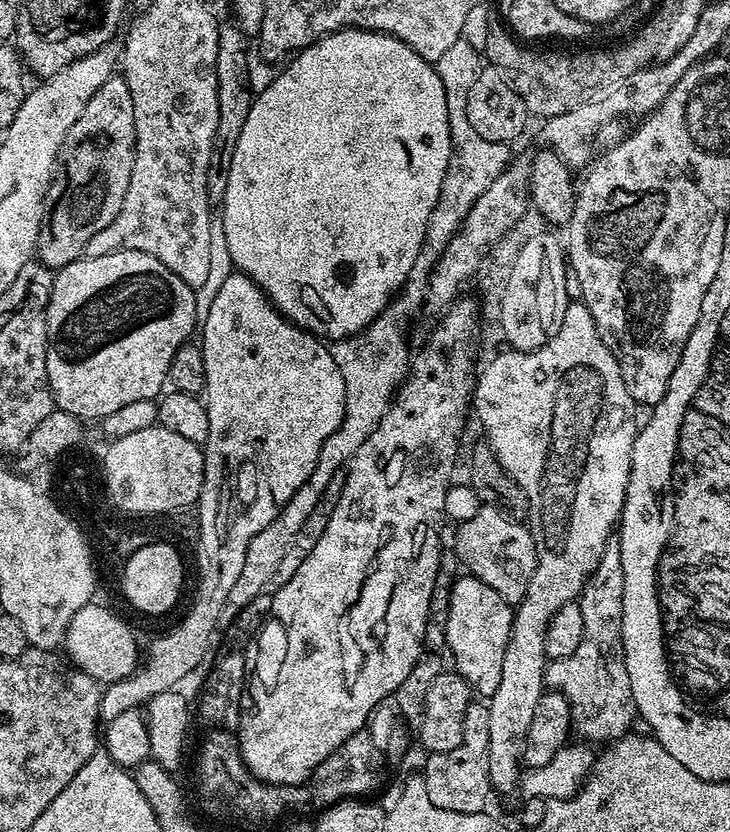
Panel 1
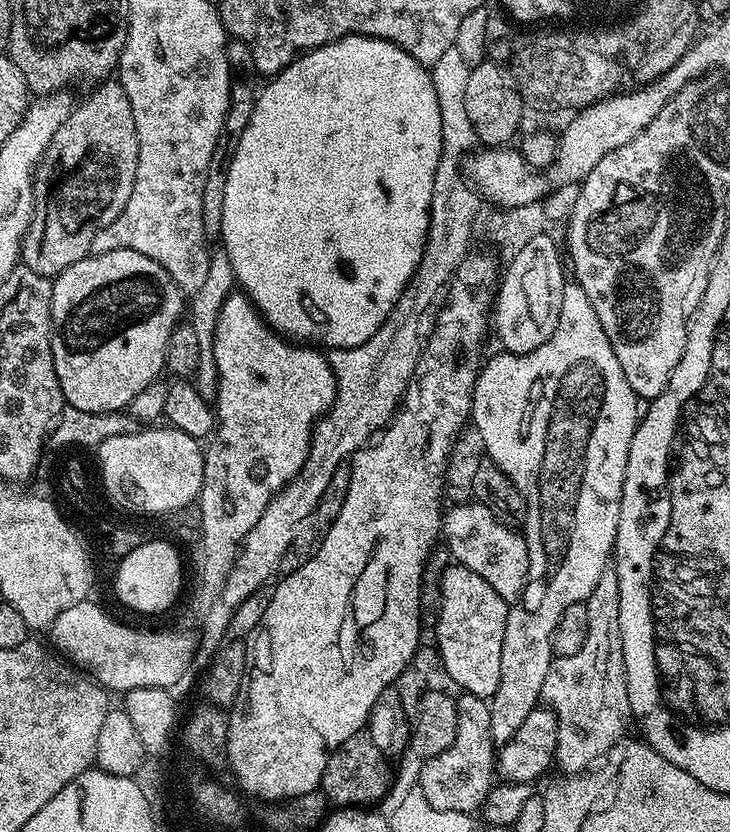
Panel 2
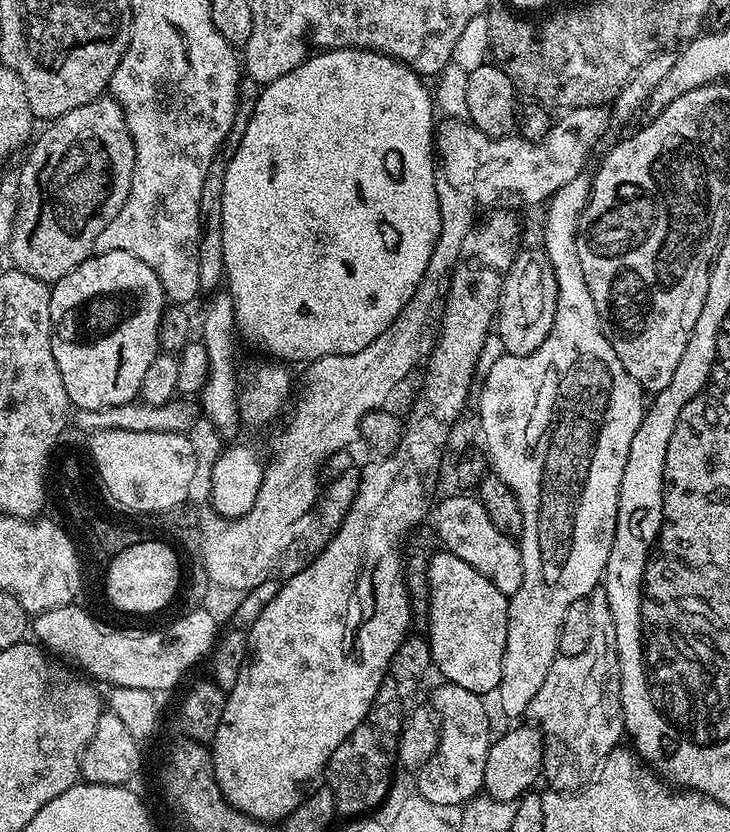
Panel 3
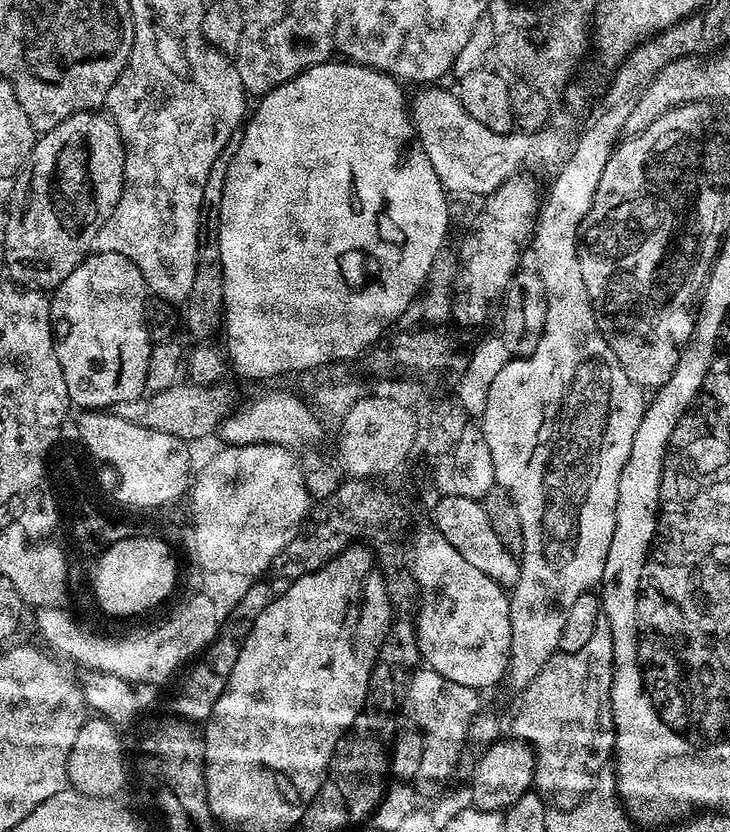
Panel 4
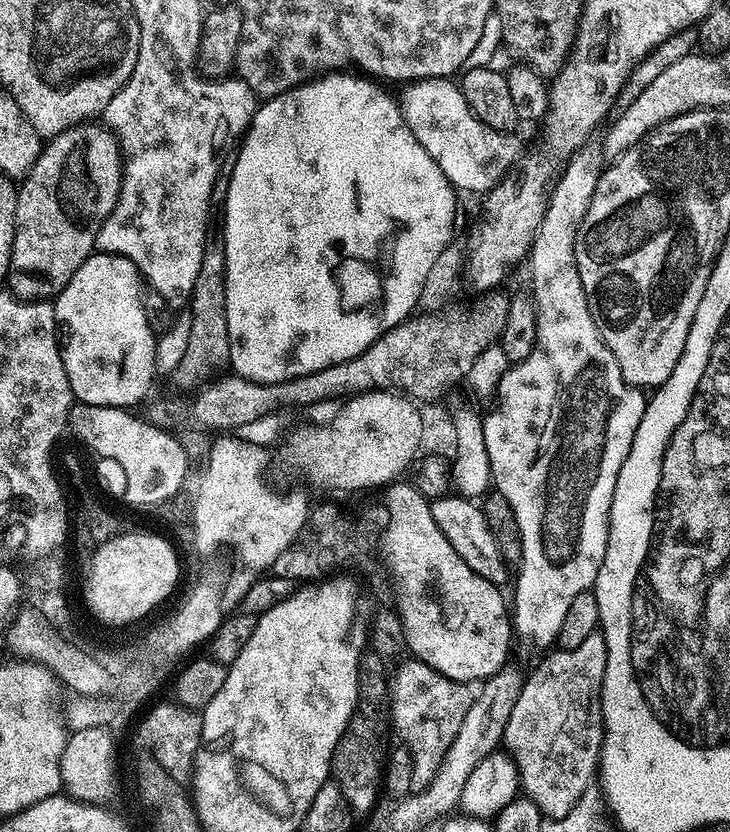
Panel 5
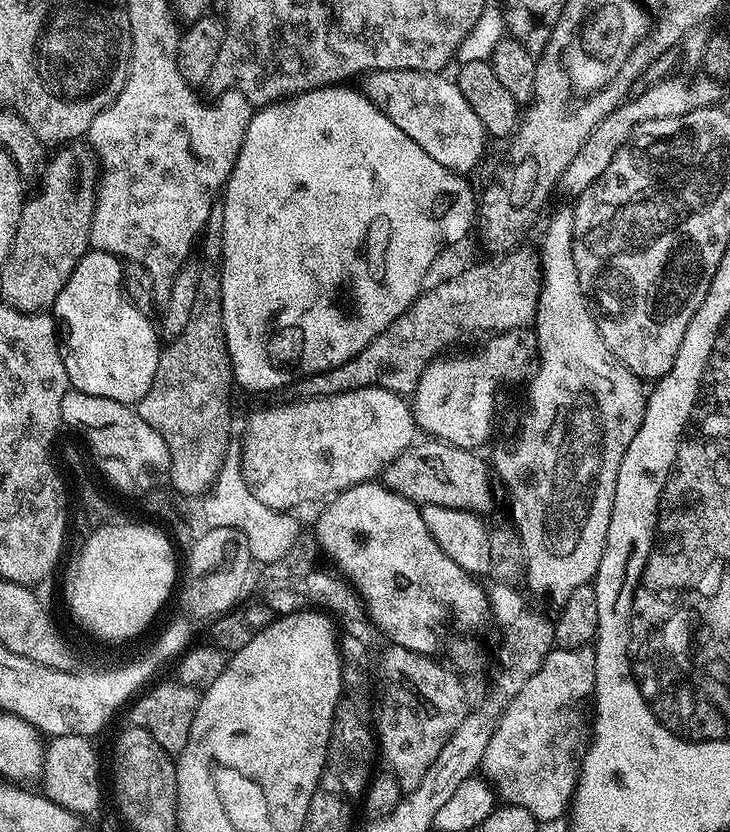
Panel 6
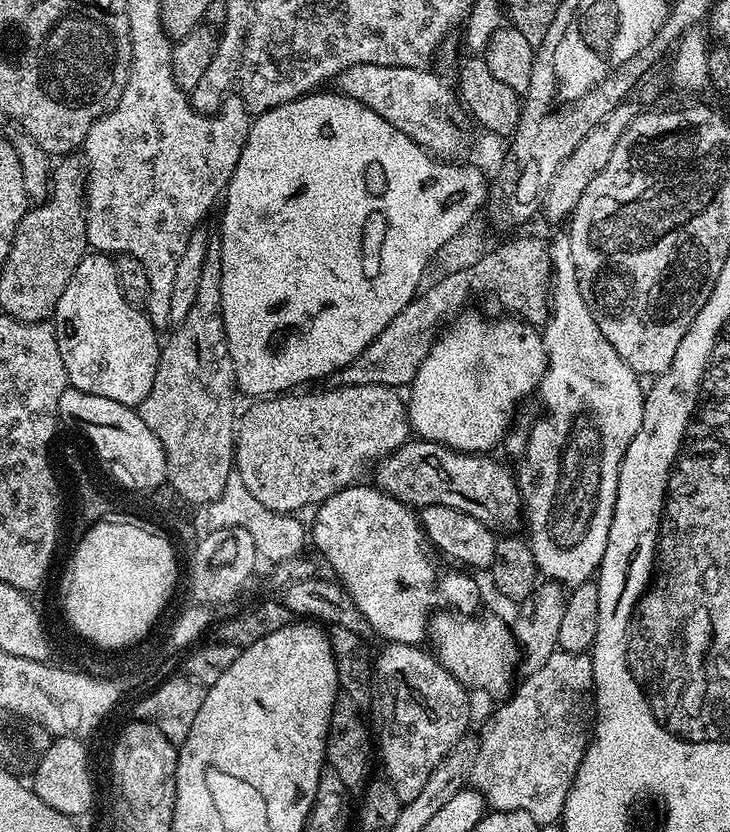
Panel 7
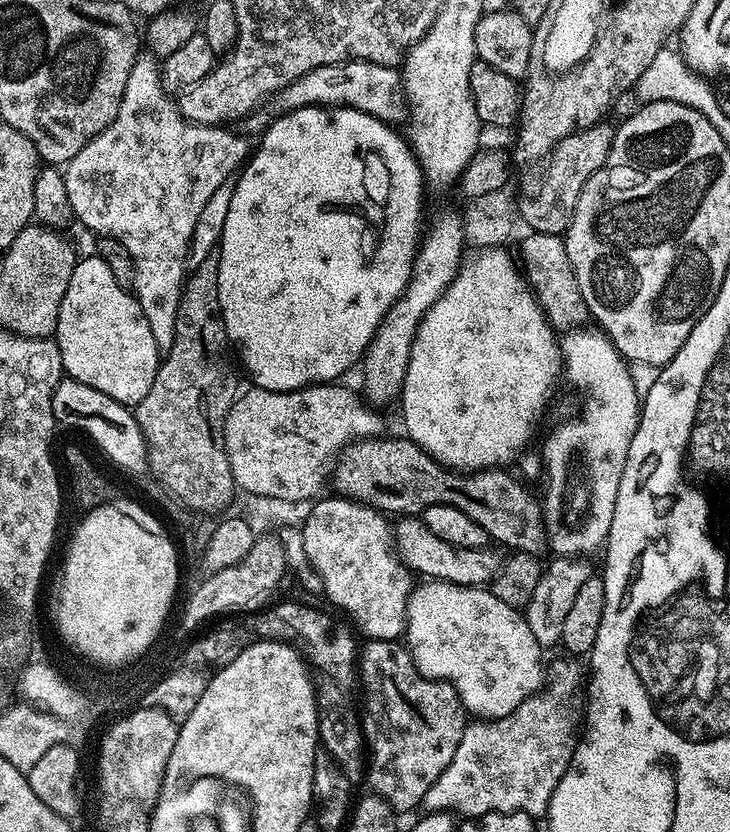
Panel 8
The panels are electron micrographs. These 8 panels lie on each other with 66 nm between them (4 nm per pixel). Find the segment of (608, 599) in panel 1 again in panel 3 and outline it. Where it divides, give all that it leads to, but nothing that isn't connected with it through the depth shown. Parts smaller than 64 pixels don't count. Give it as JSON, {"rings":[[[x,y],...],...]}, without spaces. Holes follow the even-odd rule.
{"rings":[[[604,587],[595,588],[591,596],[587,597],[590,606],[590,614],[594,618],[594,634],[590,638],[586,650],[582,650],[582,654],[574,654],[573,656],[557,655],[555,662],[550,666],[550,670],[546,674],[545,680],[542,682],[538,694],[534,694],[530,716],[533,716],[535,723],[538,725],[540,732],[544,738],[544,770],[543,779],[548,779],[547,787],[557,792],[575,792],[587,785],[589,781],[597,775],[598,769],[607,760],[608,756],[621,743],[622,737],[625,735],[624,715],[622,714],[622,698],[620,697],[620,663],[618,662],[618,650],[616,649],[616,627],[614,626],[614,618],[610,614],[610,602],[608,594]]]}

